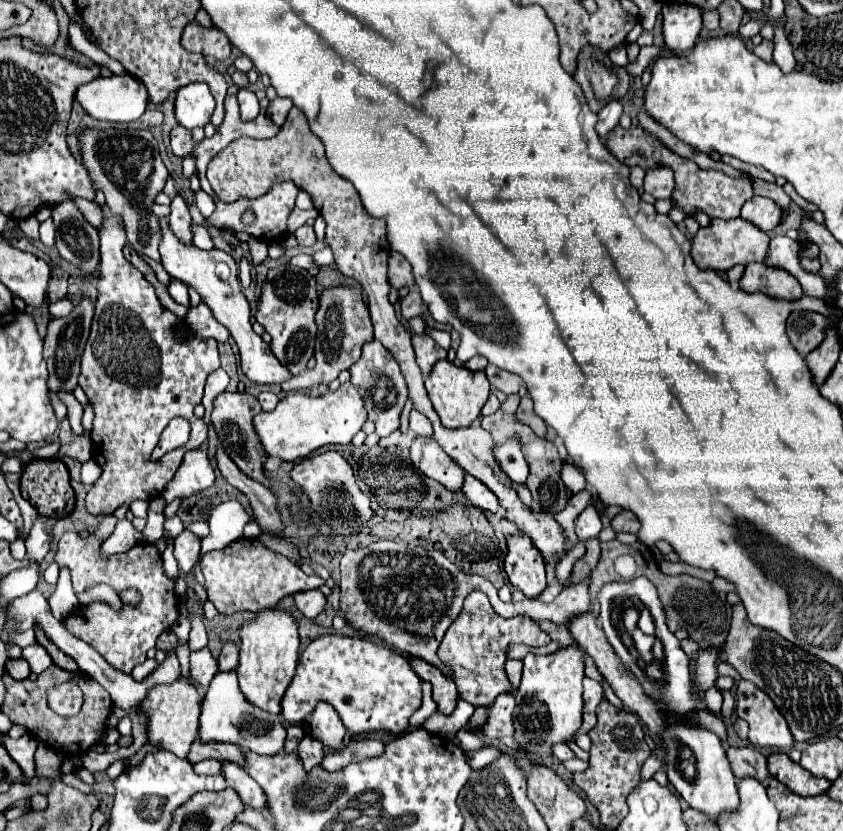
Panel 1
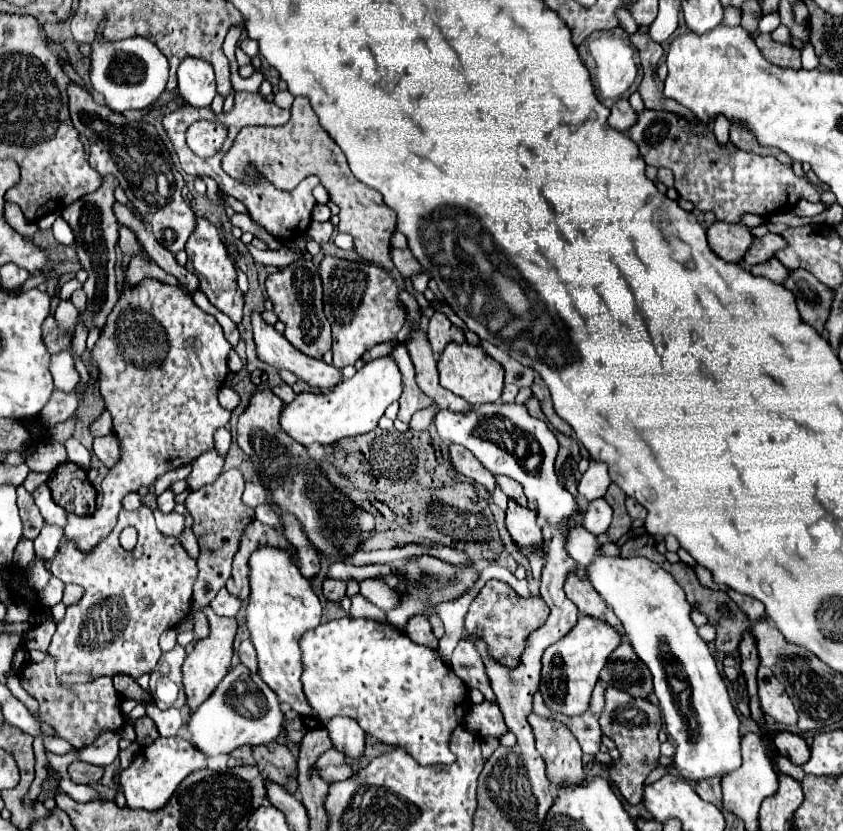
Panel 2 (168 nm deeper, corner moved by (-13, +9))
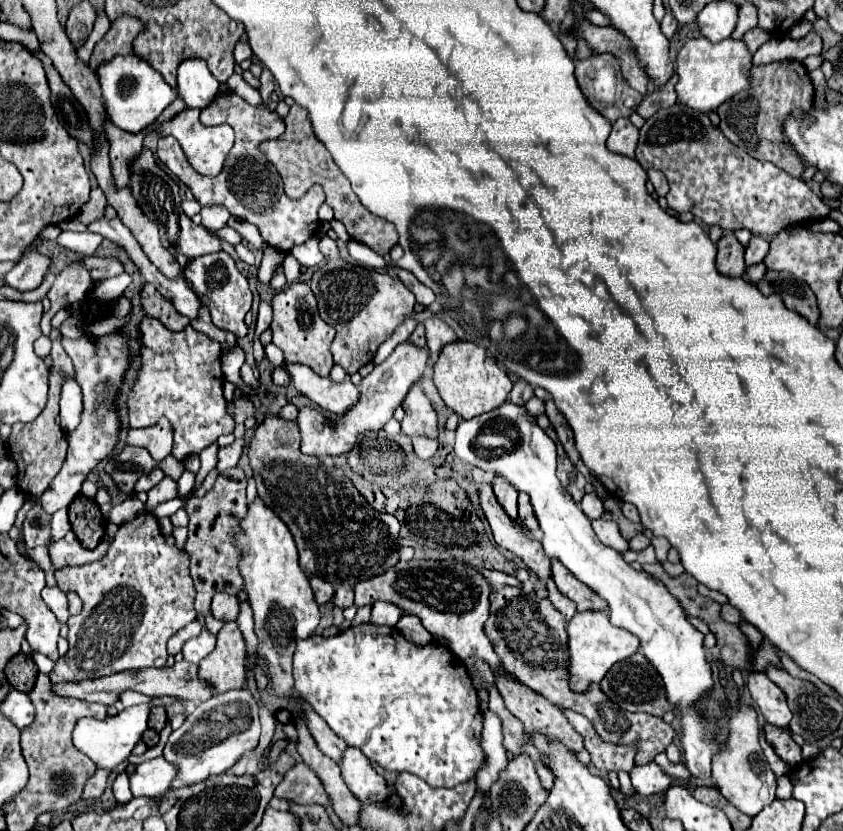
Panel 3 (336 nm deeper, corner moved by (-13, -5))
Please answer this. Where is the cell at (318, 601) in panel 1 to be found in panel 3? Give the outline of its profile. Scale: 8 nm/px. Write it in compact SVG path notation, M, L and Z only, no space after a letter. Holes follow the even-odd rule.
M340 584L336 588L336 594L334 594L334 600L332 600L336 606L340 608L348 608L354 604L354 588L350 584Z

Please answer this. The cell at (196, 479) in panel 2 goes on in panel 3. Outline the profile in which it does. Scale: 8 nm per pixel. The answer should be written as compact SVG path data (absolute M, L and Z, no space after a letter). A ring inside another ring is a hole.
M236 438L232 444L220 448L220 452L218 452L218 470L222 472L222 470L238 464L238 458L240 458L244 446L246 446L244 438Z

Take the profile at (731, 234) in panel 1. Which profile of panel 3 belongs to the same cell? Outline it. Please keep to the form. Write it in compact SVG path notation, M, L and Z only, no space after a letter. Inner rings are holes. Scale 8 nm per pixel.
M732 232L724 234L718 244L718 256L716 256L716 270L724 276L742 276L746 270L744 264L744 246L736 240Z

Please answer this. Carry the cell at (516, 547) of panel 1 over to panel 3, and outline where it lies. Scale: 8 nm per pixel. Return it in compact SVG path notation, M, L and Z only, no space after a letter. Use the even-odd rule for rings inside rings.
M494 476L492 488L494 488L494 494L496 494L498 502L502 504L502 508L504 508L514 520L518 520L518 490L516 490L510 482L502 480L502 476Z

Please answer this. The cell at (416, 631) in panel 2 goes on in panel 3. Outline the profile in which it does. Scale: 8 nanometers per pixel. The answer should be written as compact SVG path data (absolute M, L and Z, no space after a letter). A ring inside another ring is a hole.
M404 614L396 628L402 632L402 636L414 644L428 644L432 642L432 634L426 632L426 628L422 626L422 622L418 620L418 616L412 616L412 614Z

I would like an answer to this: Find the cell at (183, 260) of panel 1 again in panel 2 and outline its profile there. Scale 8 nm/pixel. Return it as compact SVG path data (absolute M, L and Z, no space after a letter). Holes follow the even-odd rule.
M252 312L252 328L254 328L254 342L256 342L256 354L262 362L278 368L278 370L290 370L292 374L296 374L300 380L308 382L314 388L322 388L322 390L330 390L332 386L336 386L340 382L340 370L336 370L334 366L322 362L322 360L314 360L302 352L298 352L280 332L274 330L274 326L266 324L260 312Z

